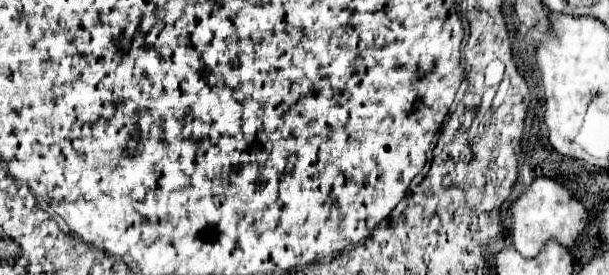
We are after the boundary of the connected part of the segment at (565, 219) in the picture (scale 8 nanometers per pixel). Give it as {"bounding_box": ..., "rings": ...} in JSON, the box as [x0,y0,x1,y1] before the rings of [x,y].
{"bounding_box":[508,177,588,257],"rings":[[[536,177],[530,187],[526,187],[520,193],[520,199],[516,199],[508,207],[508,215],[512,219],[512,241],[518,253],[524,257],[534,257],[542,249],[542,243],[546,239],[556,239],[564,247],[572,247],[578,235],[586,229],[588,215],[582,203],[578,203],[566,187],[560,183],[548,179],[548,177]]]}

